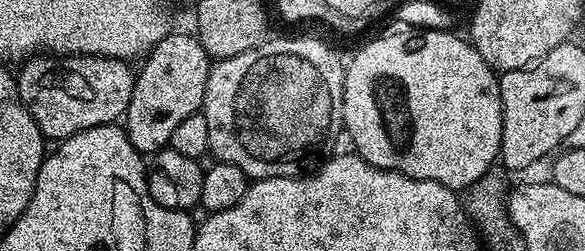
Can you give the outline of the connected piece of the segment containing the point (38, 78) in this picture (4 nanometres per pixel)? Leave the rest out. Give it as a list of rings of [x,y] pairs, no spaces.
[[[36,55],[22,67],[16,73],[20,99],[32,119],[36,119],[43,138],[54,143],[61,143],[93,125],[117,122],[132,99],[135,70],[130,70],[131,66],[117,57],[66,55],[58,60],[50,55]]]

